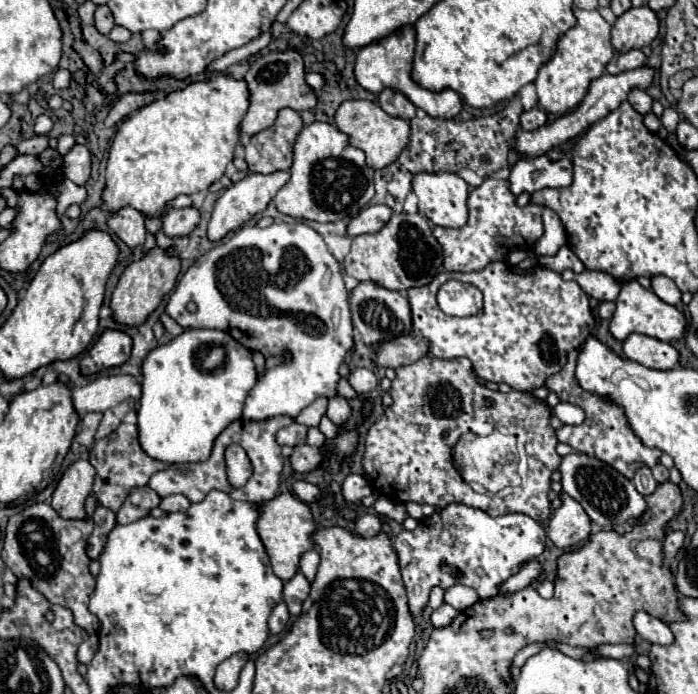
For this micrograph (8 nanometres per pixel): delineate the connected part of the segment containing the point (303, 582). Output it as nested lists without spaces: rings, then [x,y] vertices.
[[[297,571],[297,575],[295,575],[291,581],[285,583],[283,601],[287,603],[289,613],[291,613],[293,617],[297,617],[297,615],[301,613],[301,605],[303,605],[303,601],[307,599],[309,591],[311,591],[311,585],[309,585],[309,581],[305,579],[305,575],[303,575],[301,571]]]

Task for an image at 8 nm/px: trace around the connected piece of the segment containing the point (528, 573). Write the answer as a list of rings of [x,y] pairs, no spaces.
[[[529,561],[527,565],[521,567],[521,571],[517,575],[511,575],[501,587],[499,593],[501,595],[511,595],[511,593],[519,593],[519,589],[525,589],[527,585],[531,585],[531,581],[541,573],[541,563],[539,561]]]

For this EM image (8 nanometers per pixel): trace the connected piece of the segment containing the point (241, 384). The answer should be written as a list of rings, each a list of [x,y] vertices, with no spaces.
[[[189,329],[167,345],[153,349],[143,361],[143,395],[137,409],[139,443],[143,451],[165,463],[207,461],[217,435],[233,421],[241,419],[243,401],[257,383],[257,369],[251,351],[219,329]]]

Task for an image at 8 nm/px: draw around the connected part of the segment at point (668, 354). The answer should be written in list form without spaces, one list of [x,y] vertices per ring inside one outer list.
[[[629,335],[623,341],[623,355],[649,369],[675,369],[679,365],[679,353],[671,343],[647,337],[647,335]]]

